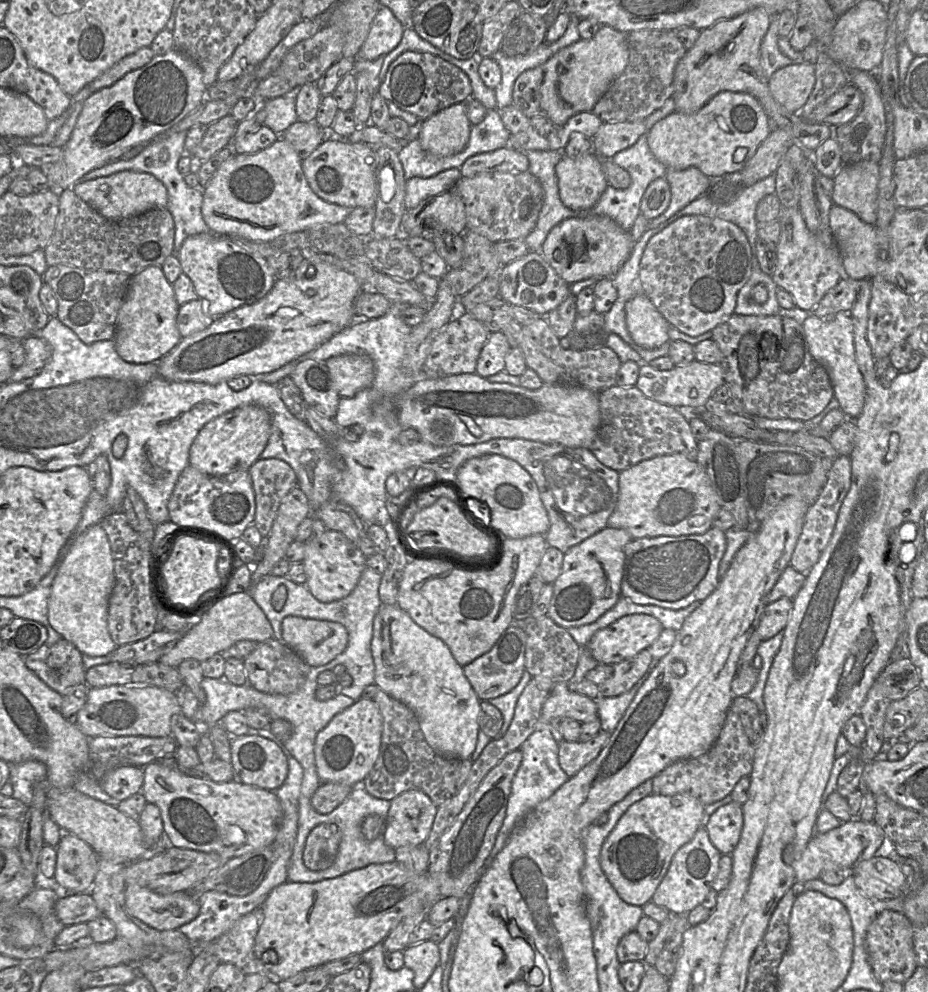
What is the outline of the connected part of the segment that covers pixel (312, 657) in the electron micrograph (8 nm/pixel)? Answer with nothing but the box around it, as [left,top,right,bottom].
[281,616,348,667]

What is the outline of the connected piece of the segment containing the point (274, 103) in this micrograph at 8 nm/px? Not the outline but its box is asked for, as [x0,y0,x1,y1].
[260,91,298,135]

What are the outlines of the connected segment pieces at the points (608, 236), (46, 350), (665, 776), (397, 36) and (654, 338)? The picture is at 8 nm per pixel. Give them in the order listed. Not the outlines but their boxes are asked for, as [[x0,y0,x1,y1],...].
[[540,216,634,285],[8,333,51,382],[652,710,755,806],[357,6,404,60],[625,294,669,350]]

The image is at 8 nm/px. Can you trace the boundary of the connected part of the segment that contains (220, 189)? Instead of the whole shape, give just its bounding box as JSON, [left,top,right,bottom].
[202,136,353,242]

